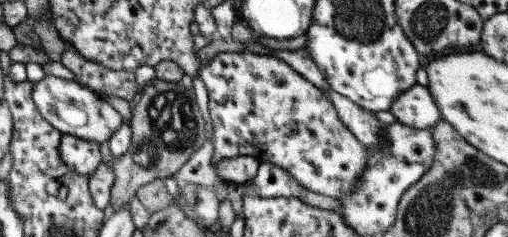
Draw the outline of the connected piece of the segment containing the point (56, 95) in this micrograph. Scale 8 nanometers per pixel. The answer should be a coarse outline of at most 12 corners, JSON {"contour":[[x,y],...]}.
{"contour":[[44,75],[36,110],[60,134],[108,142],[122,119],[103,96]]}

